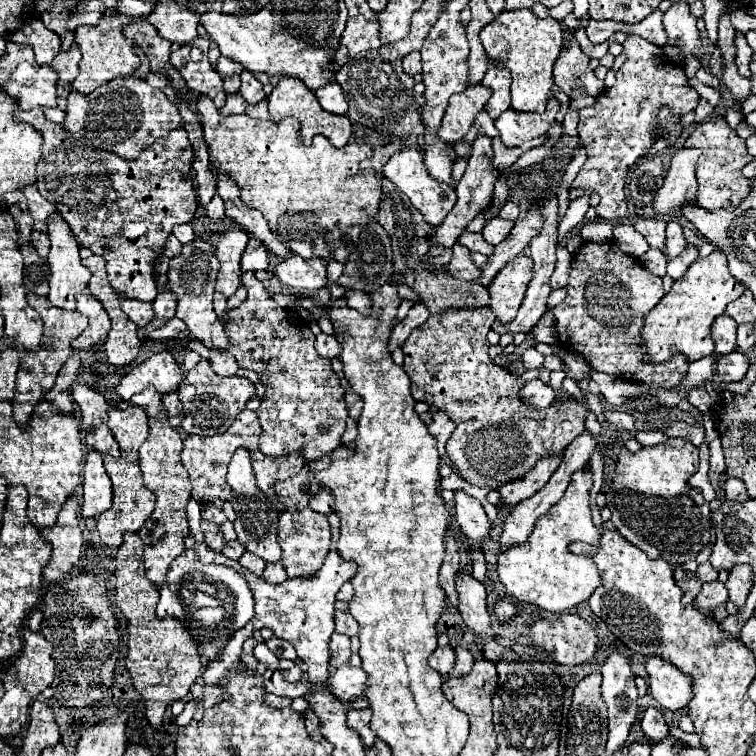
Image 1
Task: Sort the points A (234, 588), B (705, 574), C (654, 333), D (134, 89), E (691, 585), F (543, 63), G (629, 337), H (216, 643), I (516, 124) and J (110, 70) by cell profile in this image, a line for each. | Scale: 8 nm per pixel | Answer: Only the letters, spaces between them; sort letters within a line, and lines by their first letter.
A H
B
C
D
E
F
G
I
J

